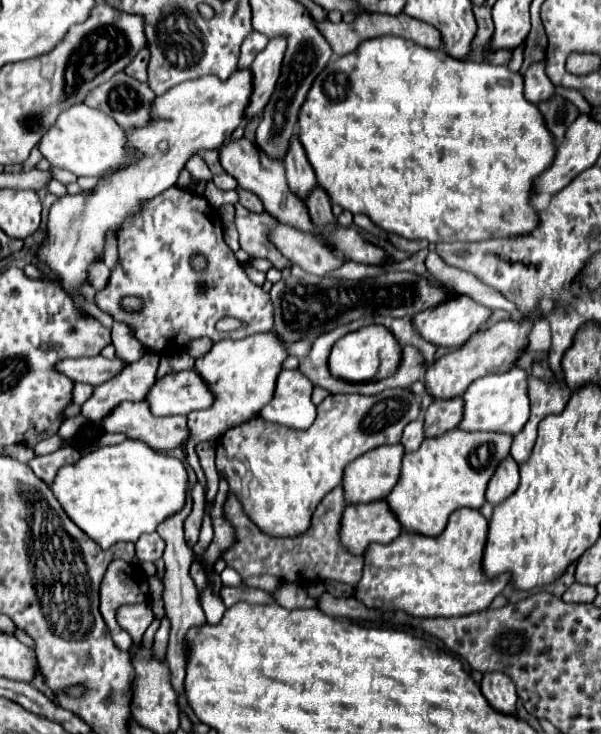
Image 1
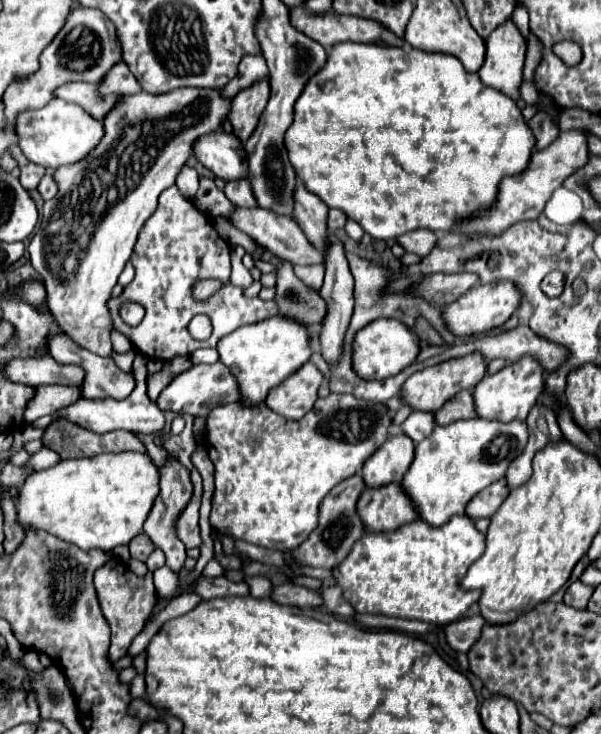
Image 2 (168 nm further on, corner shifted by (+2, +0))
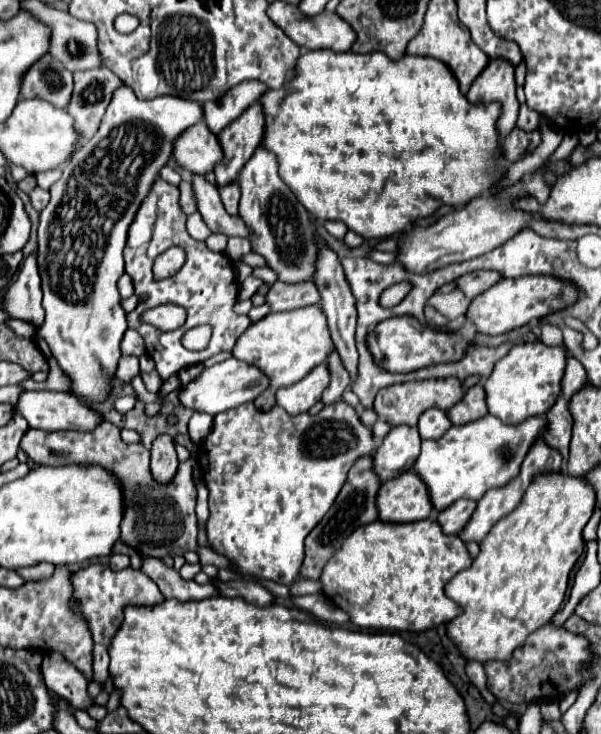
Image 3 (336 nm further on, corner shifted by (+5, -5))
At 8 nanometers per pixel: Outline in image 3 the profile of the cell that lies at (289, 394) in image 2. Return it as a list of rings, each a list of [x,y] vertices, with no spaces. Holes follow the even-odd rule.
[[[319,364],[307,378],[299,380],[295,386],[285,386],[277,394],[277,404],[285,408],[289,414],[307,412],[313,404],[321,400],[321,392],[329,386],[329,368],[327,364]]]

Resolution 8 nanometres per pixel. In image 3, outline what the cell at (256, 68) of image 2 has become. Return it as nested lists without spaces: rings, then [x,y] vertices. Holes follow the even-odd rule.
[[[243,82],[223,94],[219,102],[203,104],[203,120],[213,134],[219,134],[225,126],[229,126],[235,118],[239,118],[253,102],[261,98],[265,86],[259,82]]]

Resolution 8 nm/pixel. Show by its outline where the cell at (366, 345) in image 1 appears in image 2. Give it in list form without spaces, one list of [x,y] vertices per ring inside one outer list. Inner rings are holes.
[[[376,319],[368,323],[364,329],[360,329],[354,337],[354,349],[352,349],[352,361],[354,371],[358,377],[366,377],[366,381],[376,379],[382,381],[386,377],[394,377],[402,369],[406,369],[418,355],[418,339],[404,323],[396,319]]]

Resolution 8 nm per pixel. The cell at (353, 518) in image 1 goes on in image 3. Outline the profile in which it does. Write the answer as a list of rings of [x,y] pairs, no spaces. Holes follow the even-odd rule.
[[[413,470],[383,482],[377,508],[383,522],[417,522],[427,518],[433,510],[427,486],[423,486],[423,480]]]

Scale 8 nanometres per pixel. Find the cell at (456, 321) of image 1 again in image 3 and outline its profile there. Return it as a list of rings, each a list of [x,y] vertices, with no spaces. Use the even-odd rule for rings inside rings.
[[[521,276],[521,278],[505,278],[491,286],[485,294],[477,296],[469,310],[467,320],[475,322],[477,330],[483,334],[505,334],[515,328],[529,324],[531,320],[541,320],[549,314],[561,312],[567,306],[573,306],[579,298],[579,288],[573,282],[551,278],[551,276]]]

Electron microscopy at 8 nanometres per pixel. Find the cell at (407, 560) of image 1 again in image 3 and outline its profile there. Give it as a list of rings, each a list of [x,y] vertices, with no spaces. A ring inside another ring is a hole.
[[[431,520],[393,524],[393,522],[371,522],[367,526],[359,526],[353,534],[347,536],[347,542],[329,558],[321,572],[321,584],[325,596],[343,612],[349,614],[349,620],[357,628],[377,628],[377,630],[405,630],[405,632],[421,632],[439,624],[447,624],[451,618],[459,614],[459,606],[445,596],[445,584],[461,570],[471,566],[471,558],[467,554],[465,544],[459,536],[443,534],[441,526]]]

